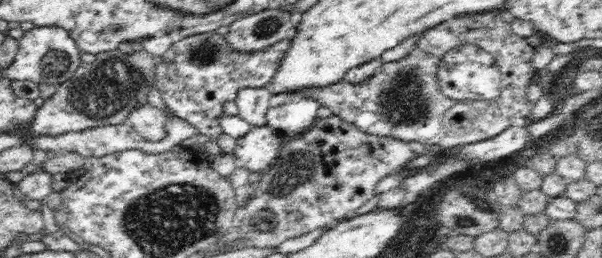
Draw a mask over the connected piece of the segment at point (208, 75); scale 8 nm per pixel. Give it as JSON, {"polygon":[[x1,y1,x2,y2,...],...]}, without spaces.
{"polygon":[[197,34,183,38,156,60,154,86,160,92,169,114,181,117,197,127,199,134,214,139,222,133,218,116,223,113,223,103,235,100,236,92,241,87,261,88,270,83,291,46,292,38,287,37,267,49,243,55,233,53,220,34]]}

